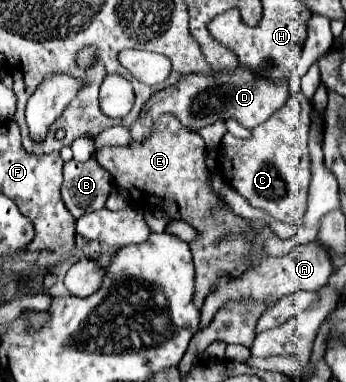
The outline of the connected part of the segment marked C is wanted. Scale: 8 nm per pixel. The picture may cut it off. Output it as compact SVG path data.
M300 94L290 98L278 112L266 122L252 128L250 138L226 138L220 144L220 162L224 180L248 200L252 208L264 210L268 216L300 224L306 212L306 194L310 184L310 156L308 156L308 126L310 126L310 104Z

